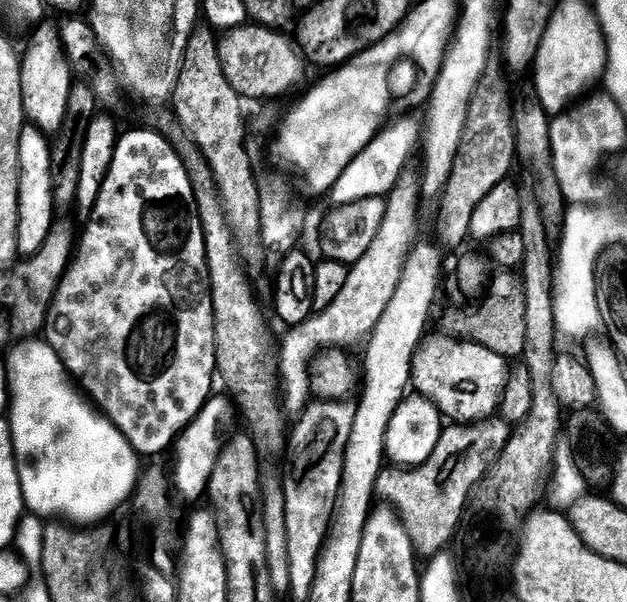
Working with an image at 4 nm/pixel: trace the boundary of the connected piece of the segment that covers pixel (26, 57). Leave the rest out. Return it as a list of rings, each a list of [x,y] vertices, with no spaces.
[[[44,22],[35,29],[28,49],[22,52],[22,98],[27,123],[45,134],[59,133],[67,118],[67,104],[74,85],[72,67],[64,57],[57,27]]]

